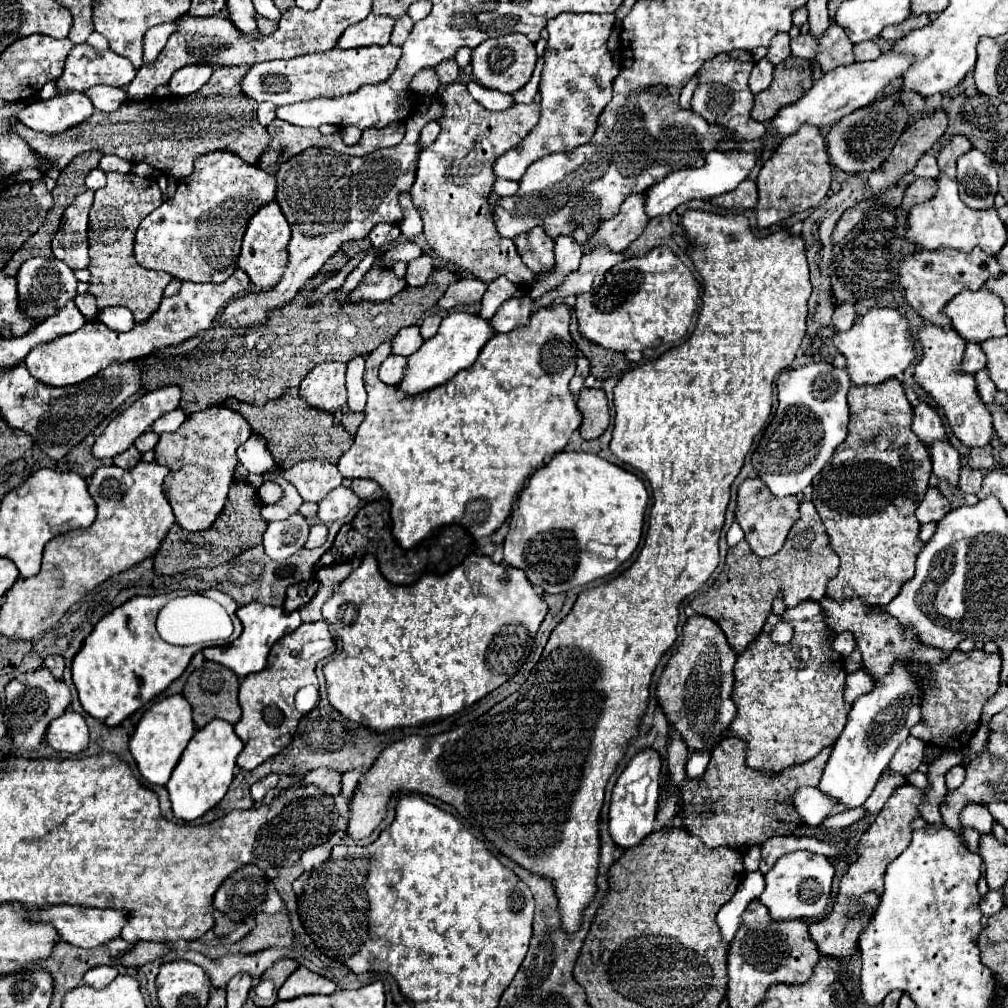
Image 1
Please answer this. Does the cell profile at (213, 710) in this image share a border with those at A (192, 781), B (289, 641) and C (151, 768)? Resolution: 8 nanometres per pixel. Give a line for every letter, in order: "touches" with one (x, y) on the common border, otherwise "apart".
A: touches (214, 719)
B: touches (239, 703)
C: touches (191, 709)

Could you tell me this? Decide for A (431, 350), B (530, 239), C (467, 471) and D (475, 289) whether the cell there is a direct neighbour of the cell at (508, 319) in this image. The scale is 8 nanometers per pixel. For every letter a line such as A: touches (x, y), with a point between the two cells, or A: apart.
A: touches (490, 327)
B: apart
C: touches (516, 327)
D: apart

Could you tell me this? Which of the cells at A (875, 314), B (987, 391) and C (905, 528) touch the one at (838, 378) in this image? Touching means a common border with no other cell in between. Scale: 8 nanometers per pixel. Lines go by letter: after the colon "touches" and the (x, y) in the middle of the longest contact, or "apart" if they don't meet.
A: touches (849, 376)
B: apart
C: touches (845, 438)

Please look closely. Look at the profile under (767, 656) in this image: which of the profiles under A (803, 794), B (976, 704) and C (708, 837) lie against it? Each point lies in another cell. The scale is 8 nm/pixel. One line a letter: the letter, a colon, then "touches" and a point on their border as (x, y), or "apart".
A: apart
B: touches (824, 620)
C: touches (764, 771)

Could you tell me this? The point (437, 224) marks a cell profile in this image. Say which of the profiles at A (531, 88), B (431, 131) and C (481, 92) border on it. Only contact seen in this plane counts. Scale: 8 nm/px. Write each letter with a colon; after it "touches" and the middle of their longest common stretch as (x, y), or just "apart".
A: touches (523, 103)
B: touches (436, 137)
C: touches (483, 105)

